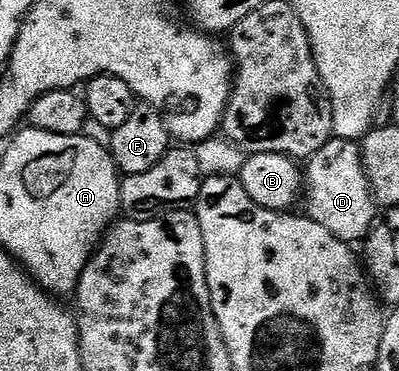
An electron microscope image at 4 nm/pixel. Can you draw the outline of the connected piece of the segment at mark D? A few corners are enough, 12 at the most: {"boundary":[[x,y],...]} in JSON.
{"boundary":[[333,137],[306,163],[307,218],[349,245],[378,204],[359,142]]}

